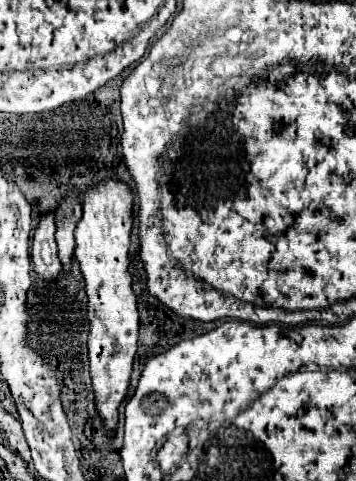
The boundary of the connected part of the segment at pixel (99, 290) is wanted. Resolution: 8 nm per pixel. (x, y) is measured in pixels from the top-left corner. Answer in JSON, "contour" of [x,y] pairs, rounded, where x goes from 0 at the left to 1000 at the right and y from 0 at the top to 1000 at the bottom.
{"contour":[[[292,374],[242,395],[236,445],[213,474],[208,536],[225,549],[247,611],[247,753],[258,815],[292,902],[320,911],[331,890],[331,848],[360,823],[371,757],[388,723],[388,620],[371,603],[365,553],[365,482],[371,482],[371,395],[337,374]]]}

